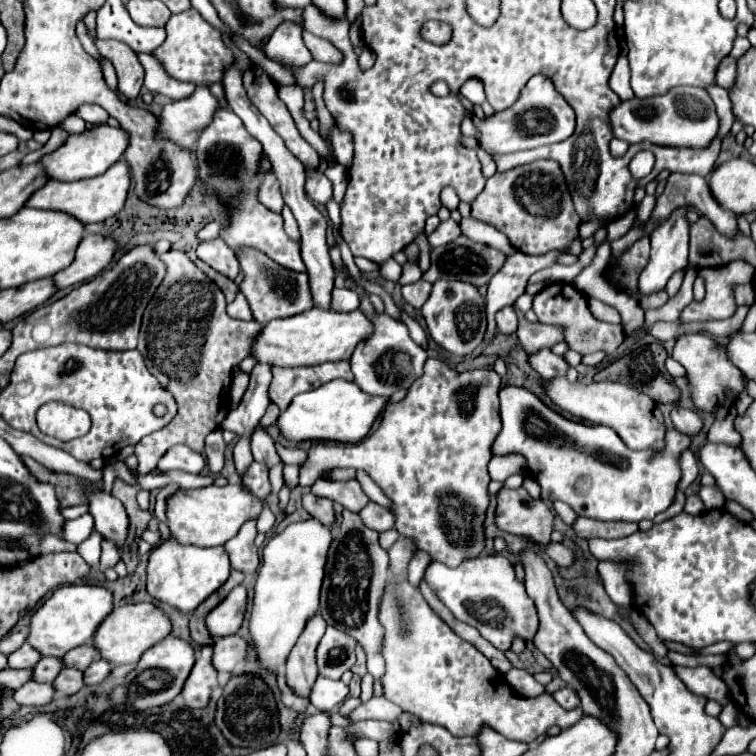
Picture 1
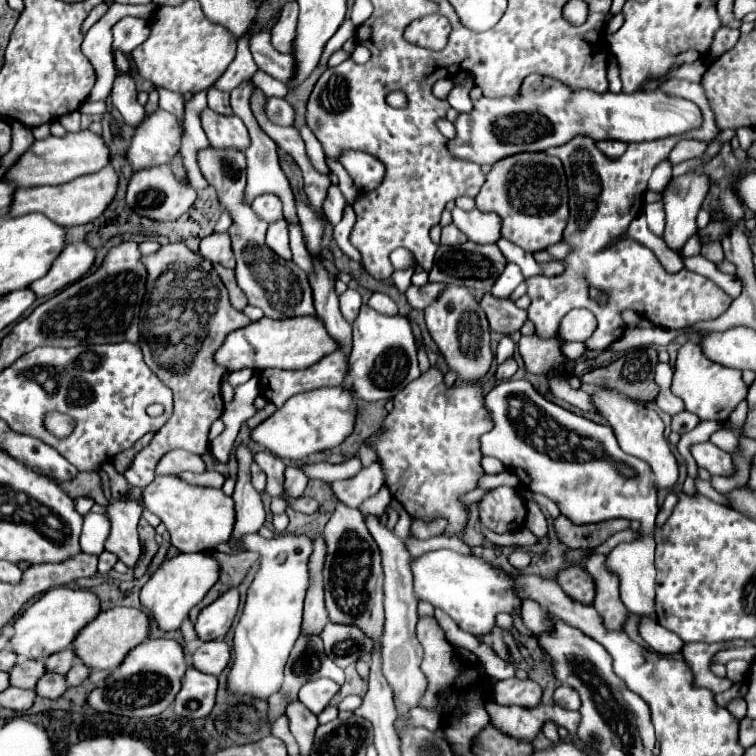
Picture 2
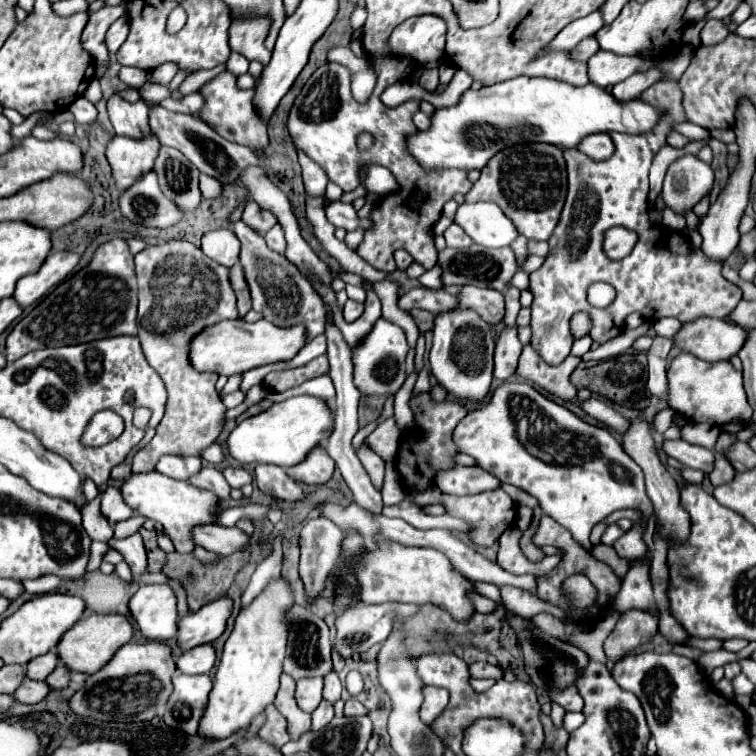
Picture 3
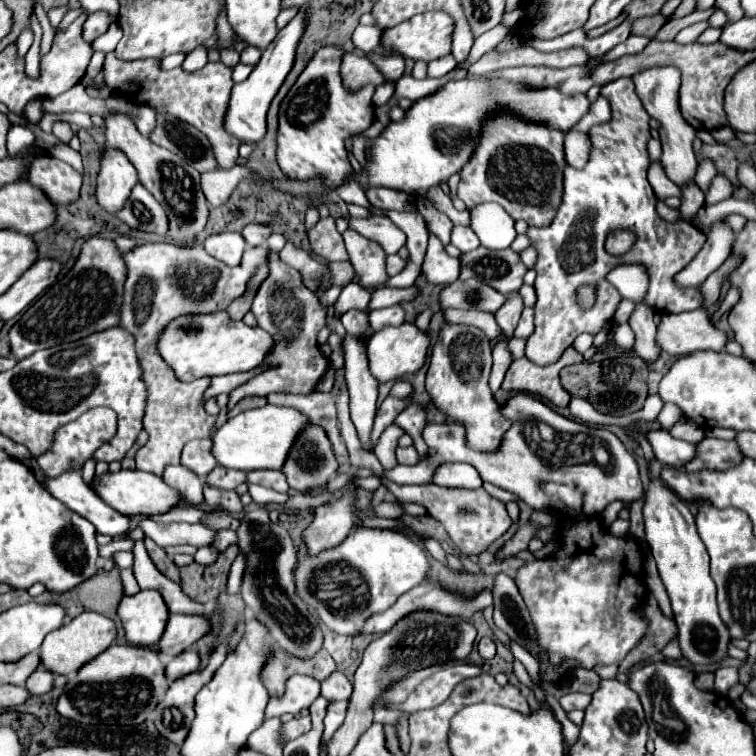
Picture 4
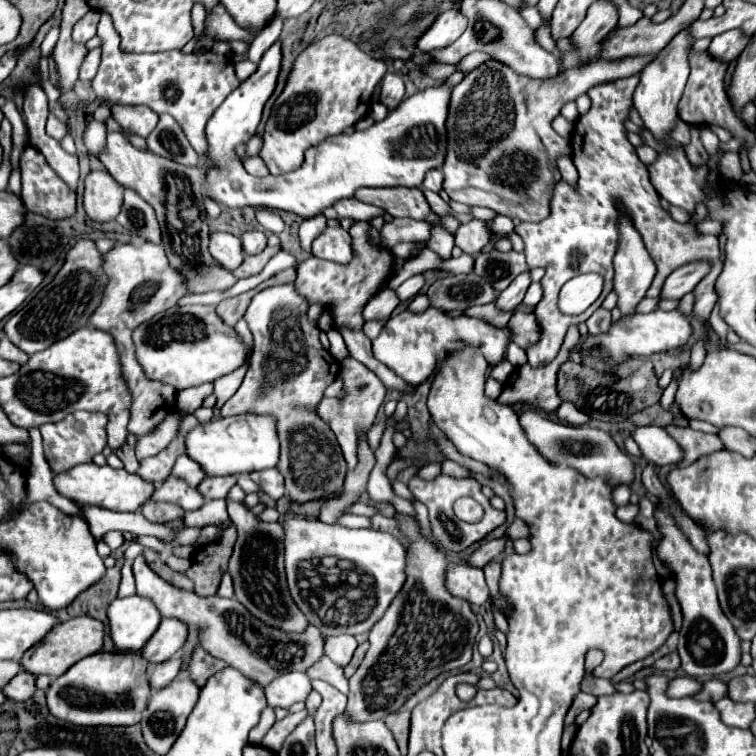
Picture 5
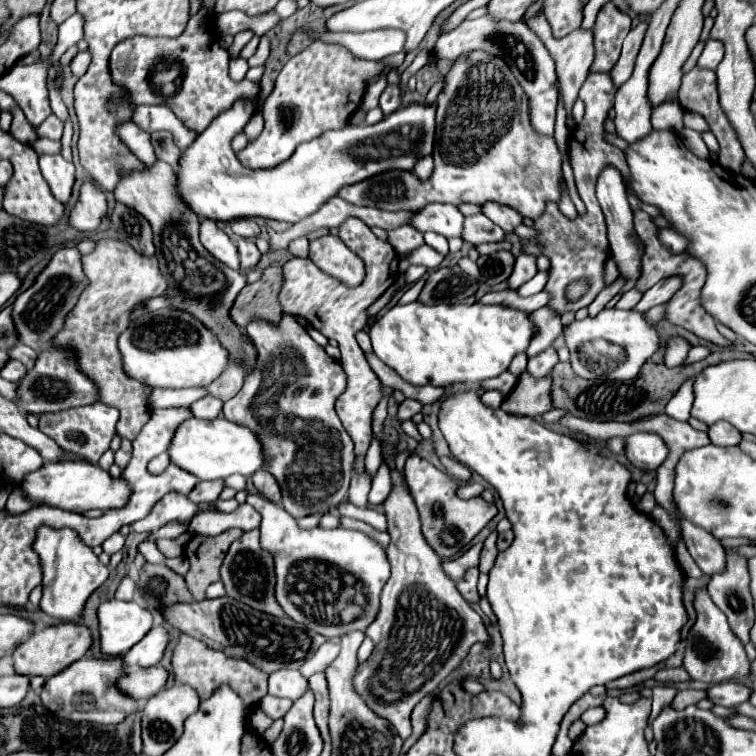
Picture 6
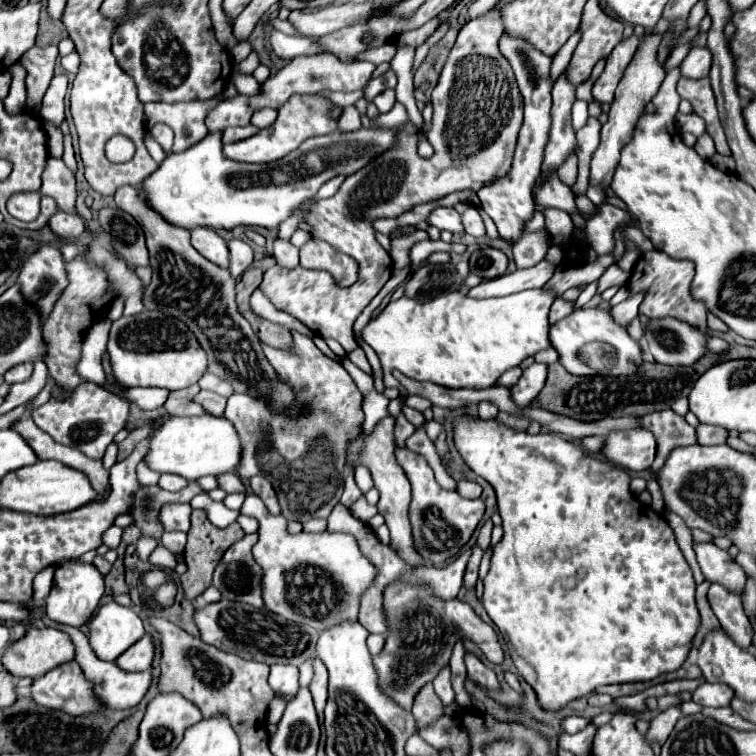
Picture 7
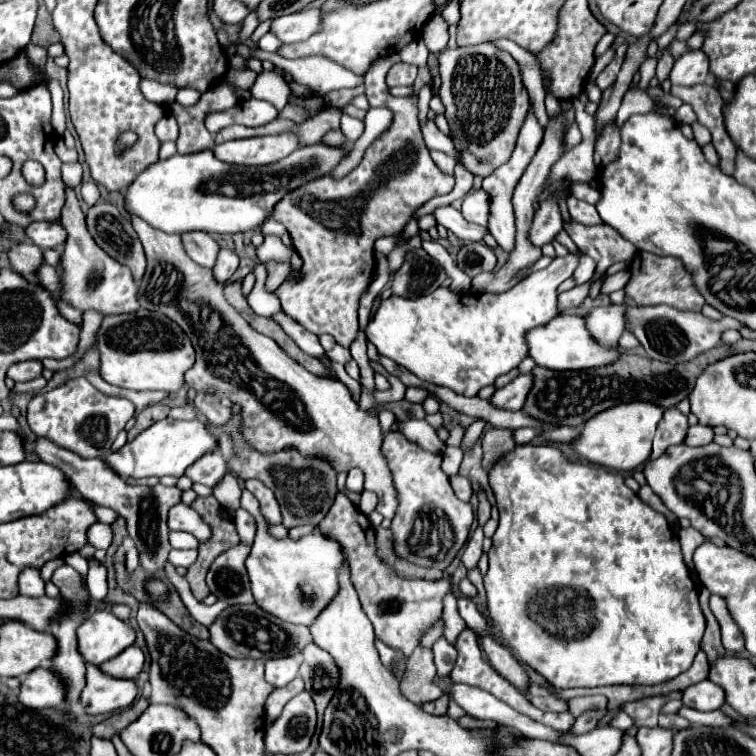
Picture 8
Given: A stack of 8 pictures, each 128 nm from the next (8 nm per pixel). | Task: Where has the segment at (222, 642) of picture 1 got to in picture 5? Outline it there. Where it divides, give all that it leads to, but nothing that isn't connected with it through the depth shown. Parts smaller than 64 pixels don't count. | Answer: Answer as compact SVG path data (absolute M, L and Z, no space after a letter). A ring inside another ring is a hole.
M172 656L170 660L154 666L154 670L148 674L148 684L154 690L164 688L164 686L168 686L176 678L178 672L180 672L180 658Z

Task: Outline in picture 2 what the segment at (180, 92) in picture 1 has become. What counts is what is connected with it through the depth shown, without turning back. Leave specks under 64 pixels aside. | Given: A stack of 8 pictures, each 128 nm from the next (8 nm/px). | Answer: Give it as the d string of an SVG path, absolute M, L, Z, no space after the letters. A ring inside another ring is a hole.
M158 88L160 92L160 100L158 100L158 108L174 114L178 120L182 118L182 106L184 106L184 96L182 94L176 94L176 92L170 92L170 90L164 90L164 88Z

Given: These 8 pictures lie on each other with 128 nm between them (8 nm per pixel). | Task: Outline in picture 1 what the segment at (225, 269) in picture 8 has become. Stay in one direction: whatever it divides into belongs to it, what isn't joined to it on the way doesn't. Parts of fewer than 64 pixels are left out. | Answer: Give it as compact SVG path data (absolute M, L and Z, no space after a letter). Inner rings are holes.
M272 172L266 174L264 182L260 184L258 188L258 202L264 204L268 210L280 214L282 212L282 206L284 206L284 200L280 196L280 186L276 184L276 176Z

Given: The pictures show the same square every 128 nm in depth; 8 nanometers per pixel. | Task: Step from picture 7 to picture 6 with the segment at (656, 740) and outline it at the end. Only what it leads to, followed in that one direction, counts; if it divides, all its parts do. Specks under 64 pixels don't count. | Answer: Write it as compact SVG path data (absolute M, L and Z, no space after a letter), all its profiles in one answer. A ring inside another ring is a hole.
M680 690L680 692L674 696L670 708L682 710L682 708L686 708L686 706L690 706L690 704L696 704L696 702L702 700L702 698L704 698L704 690Z

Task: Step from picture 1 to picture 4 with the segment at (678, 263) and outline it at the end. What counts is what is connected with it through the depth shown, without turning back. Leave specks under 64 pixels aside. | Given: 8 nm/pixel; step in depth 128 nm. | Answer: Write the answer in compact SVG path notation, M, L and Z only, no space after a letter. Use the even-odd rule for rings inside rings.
M654 66L644 72L638 72L632 80L634 80L636 94L638 94L644 110L650 114L650 118L660 122L660 128L658 128L660 144L662 144L660 162L664 166L666 176L676 184L688 182L694 176L696 166L698 166L698 160L692 150L692 140L696 136L696 130L682 118L682 114L678 110L678 90L682 84L680 70L674 66Z

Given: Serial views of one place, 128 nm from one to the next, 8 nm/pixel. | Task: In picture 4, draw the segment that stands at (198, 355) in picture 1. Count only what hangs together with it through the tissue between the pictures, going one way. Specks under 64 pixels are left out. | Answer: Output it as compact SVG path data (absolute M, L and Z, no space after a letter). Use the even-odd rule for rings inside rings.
M144 242L122 254L126 264L126 282L120 306L120 328L130 332L136 340L136 356L146 384L146 410L142 426L148 432L148 442L136 452L136 468L162 476L168 464L180 464L180 454L186 442L196 438L210 438L216 416L204 412L202 394L210 378L200 378L190 384L176 380L174 372L156 354L156 334L172 318L188 312L224 310L228 302L242 296L248 280L258 266L268 264L268 248L246 246L242 262L234 268L208 256L202 246L176 248L170 242Z

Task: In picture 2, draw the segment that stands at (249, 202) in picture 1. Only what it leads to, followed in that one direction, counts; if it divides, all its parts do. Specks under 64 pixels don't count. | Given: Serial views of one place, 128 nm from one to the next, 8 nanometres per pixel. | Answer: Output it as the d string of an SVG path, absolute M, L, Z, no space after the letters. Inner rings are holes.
M210 108L200 112L202 128L214 148L240 148L244 150L250 144L246 126L234 114L218 114ZM278 220L276 224L268 226L266 232L266 242L268 246L282 258L290 260L292 252L290 252L290 238L288 238L288 222L286 220Z

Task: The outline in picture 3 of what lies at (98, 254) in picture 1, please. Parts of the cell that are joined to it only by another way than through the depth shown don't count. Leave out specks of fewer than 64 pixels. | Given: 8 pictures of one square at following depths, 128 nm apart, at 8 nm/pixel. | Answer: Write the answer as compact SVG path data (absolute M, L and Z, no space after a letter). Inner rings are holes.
M52 252L38 272L22 276L18 280L12 298L18 302L20 308L28 308L30 304L36 304L60 282L64 282L68 274L74 272L78 260L80 254L74 252Z

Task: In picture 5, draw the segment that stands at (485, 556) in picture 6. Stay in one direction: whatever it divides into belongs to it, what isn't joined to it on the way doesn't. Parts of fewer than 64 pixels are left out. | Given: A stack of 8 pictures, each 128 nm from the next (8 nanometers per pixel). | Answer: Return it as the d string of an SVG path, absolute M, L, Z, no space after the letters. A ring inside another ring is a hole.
M488 562L486 566L484 566L484 574L486 574L486 584L488 584L488 588L490 588L490 594L496 598L496 604L498 604L498 608L500 608L500 612L504 612L506 610L506 606L504 606L504 600L502 600L502 596L498 594L498 576L500 576L500 562Z

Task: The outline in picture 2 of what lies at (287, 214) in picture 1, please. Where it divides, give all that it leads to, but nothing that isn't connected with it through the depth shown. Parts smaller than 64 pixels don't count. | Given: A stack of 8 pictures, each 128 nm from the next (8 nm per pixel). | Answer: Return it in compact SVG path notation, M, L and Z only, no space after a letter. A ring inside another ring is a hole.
M290 224L290 248L292 248L292 260L310 276L310 272L314 272L314 266L312 266L312 260L310 260L310 254L308 250L304 248L304 242L302 242L302 232L298 226L292 226Z

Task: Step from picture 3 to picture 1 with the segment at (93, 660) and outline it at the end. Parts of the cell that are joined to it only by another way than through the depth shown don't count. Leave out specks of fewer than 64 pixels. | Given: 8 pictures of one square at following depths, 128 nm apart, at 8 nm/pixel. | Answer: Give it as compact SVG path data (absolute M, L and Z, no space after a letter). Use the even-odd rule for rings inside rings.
M128 604L128 606L114 608L104 618L104 622L96 628L92 646L98 650L100 658L104 658L106 662L112 662L116 666L136 664L142 652L150 648L152 644L160 642L162 638L166 638L168 632L170 632L170 620L154 604Z

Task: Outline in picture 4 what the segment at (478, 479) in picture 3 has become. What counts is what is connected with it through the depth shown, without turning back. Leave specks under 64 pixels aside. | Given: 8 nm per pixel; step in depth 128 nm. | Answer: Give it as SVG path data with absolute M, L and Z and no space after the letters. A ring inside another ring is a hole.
M410 404L406 410L402 410L402 412L394 418L392 424L404 428L404 432L412 436L414 448L418 450L420 456L426 456L426 454L428 454L428 446L426 446L426 442L422 440L422 430L424 430L424 426L426 426L424 406L420 406L420 404ZM444 464L434 474L434 484L446 488L480 488L480 474L468 464Z

